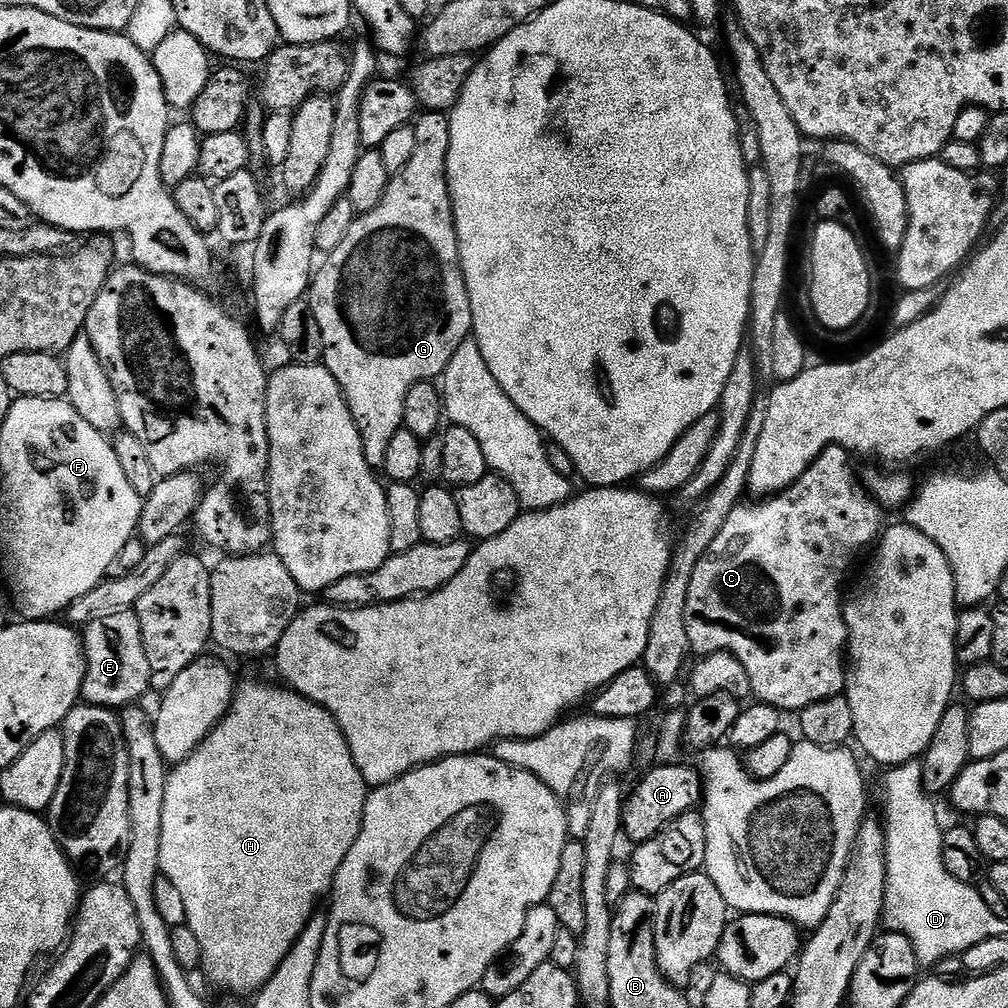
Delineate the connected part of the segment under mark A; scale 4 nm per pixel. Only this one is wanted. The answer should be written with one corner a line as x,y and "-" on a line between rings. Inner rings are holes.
664,762
661,768
652,768
637,784
636,790
624,802
623,835
632,839
633,845
654,838
674,818
699,809
704,799
704,781
695,767
687,768
680,762

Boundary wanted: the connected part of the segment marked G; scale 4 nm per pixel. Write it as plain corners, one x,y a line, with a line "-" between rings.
421,111
414,120
414,139
418,146
414,146
414,154
410,157
410,163
404,167
397,176
388,181
386,194
382,194
382,202
374,206
364,216
357,216
352,221
350,230
346,230
346,238
338,250
327,253
324,265
315,269
310,285
310,303
314,310
314,318
318,318
318,327
322,329
322,342
324,343
324,367
334,374
338,386
348,403
350,414
358,426
358,434
362,438
362,454
366,454
366,462
374,470
384,467
386,449
390,447
390,438
398,434
398,430
404,427
404,415
402,409
406,406
406,394
410,394
410,386
414,386
423,380
435,381
443,377
450,358
454,358
454,350
462,346
462,342
472,336
472,311
470,310
470,294
466,290
464,271
460,261
458,250
458,234
456,233
456,219
452,216
452,199
448,193
448,151
450,150
450,119
443,112

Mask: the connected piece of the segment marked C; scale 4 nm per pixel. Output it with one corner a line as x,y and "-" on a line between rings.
831,444
827,450
815,460
803,474
793,482
791,488
784,489
783,492
757,499
756,504
741,502
736,505
736,509
726,518
726,526
710,542
710,550
702,554
698,566
694,566
694,578
690,582
688,591
688,617
686,618
686,638
689,649
701,657
709,656
715,652
728,652
742,666
746,668
746,674
750,678
752,687
751,695
761,704
769,704
779,708
781,713
799,713
800,709
810,706
814,702
822,702
830,696
839,696
845,691
845,671
846,671
846,649
848,647
848,631
844,621
844,601
845,597
840,596
840,591
844,588
844,579
848,576
848,571
852,568
852,563
856,560
856,555
873,542
879,541
885,527
885,509
880,507
868,491
867,487
856,477
856,472
852,469
853,453
849,452
843,444

